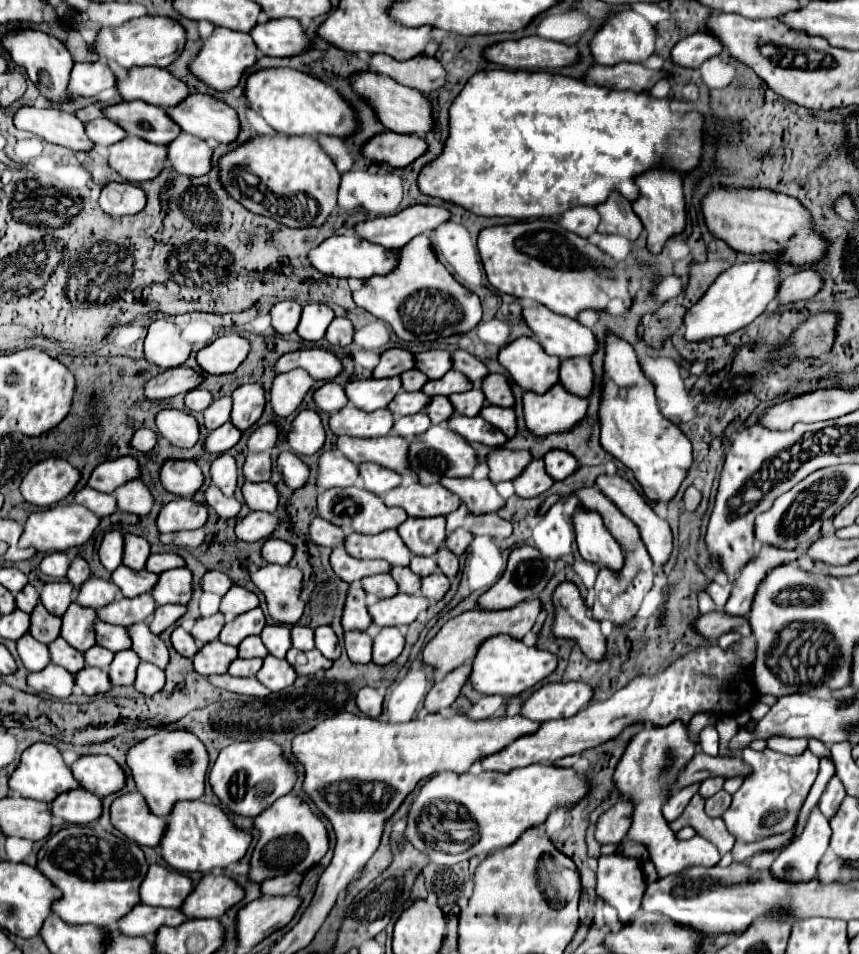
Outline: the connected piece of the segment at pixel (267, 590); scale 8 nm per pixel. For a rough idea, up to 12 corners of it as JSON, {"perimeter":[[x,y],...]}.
{"perimeter":[[267,565],[251,573],[275,623],[295,625],[305,609],[303,573]]}

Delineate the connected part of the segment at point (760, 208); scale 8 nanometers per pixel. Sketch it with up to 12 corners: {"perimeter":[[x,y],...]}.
{"perimeter":[[711,189],[709,231],[739,253],[825,257],[801,203],[769,189]]}

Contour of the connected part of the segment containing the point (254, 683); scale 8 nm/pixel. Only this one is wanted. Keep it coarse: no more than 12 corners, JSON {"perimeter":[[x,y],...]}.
{"perimeter":[[211,675],[215,687],[267,697],[271,691],[255,677],[239,679],[231,675]]}

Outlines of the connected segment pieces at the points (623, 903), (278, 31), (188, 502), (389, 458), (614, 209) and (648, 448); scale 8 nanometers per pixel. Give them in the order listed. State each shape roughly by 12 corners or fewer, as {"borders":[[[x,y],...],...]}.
{"borders":[[[623,853],[599,857],[597,897],[631,923],[647,883]],[[297,19],[251,31],[257,49],[295,57],[313,47]],[[193,497],[167,503],[157,527],[161,533],[199,529],[207,507]],[[339,437],[337,447],[355,465],[371,461],[413,475],[409,441]],[[619,193],[597,207],[597,233],[635,241],[643,223]],[[607,337],[603,449],[671,501],[691,441],[661,415],[633,347]]]}

